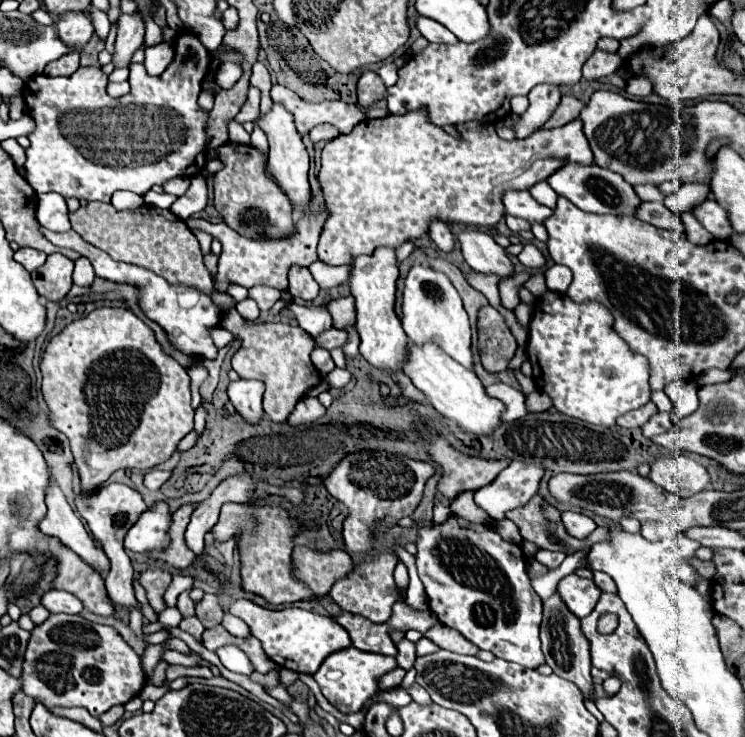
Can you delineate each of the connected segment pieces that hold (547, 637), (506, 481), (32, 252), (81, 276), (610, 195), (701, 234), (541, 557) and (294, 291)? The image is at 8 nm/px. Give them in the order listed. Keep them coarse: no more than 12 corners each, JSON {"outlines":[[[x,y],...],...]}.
{"outlines":[[[558,595],[544,601],[544,659],[592,691],[588,641]],[[512,461],[474,501],[492,519],[526,505],[542,467]],[[20,247],[14,259],[28,271],[38,269],[46,261],[46,255]],[[86,257],[74,261],[72,279],[76,285],[90,285],[94,269]],[[566,163],[548,185],[582,211],[632,215],[622,175]],[[692,213],[680,215],[692,243],[704,245],[712,233],[696,221]],[[538,549],[536,561],[552,567],[560,567],[566,553]],[[290,267],[288,290],[293,298],[312,301],[318,283],[308,267]]]}

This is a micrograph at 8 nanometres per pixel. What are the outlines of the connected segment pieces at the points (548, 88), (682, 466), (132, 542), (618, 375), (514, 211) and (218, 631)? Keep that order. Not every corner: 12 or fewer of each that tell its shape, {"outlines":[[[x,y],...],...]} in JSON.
{"outlines":[[[536,85],[516,137],[540,129],[560,103],[556,85]],[[686,455],[650,463],[650,481],[680,497],[710,485]],[[156,501],[132,525],[124,547],[138,553],[170,545],[172,513]],[[600,303],[534,307],[534,383],[614,425],[650,401],[650,363]],[[528,191],[504,195],[506,213],[544,223],[554,209],[540,205]],[[222,625],[206,629],[205,648],[213,652],[224,645],[242,645]]]}

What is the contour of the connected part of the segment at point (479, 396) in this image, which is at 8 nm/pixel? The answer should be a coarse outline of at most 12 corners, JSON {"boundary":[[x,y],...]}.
{"boundary":[[434,345],[404,373],[440,415],[492,435],[506,405]]}

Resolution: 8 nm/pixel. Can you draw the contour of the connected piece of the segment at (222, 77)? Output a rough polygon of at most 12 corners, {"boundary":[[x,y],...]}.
{"boundary":[[222,63],[218,69],[218,87],[228,89],[240,79],[238,63]]}

